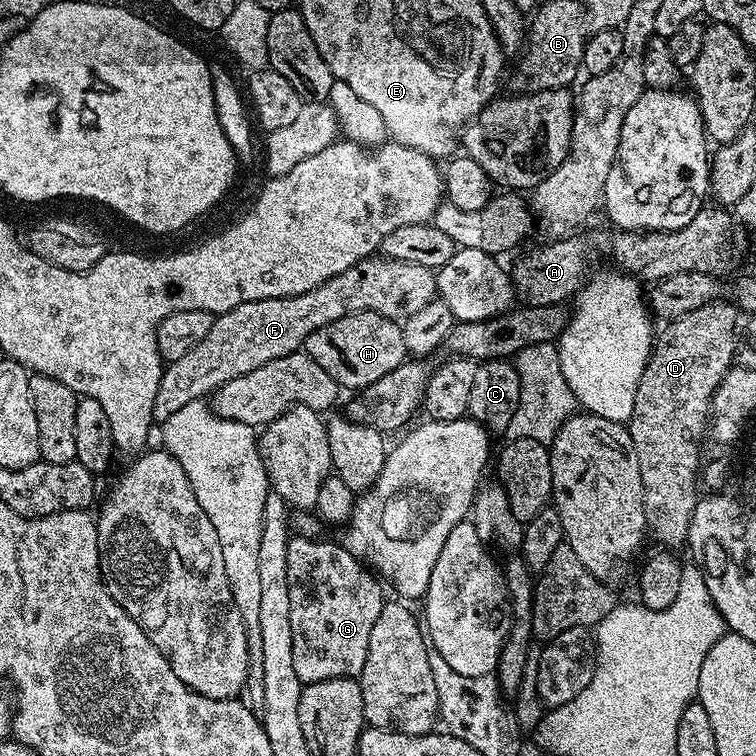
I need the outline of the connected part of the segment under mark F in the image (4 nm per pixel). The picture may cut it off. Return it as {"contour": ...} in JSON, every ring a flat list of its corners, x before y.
{"contour":[[373,254,367,260,358,262,350,270,322,282,322,286,306,294,246,302,234,310,219,313,213,319,210,334,206,334,206,338,202,338,198,346,190,346,190,350,186,350,182,358,171,361,165,367,162,378,158,382,158,394,154,394,153,421,163,422,187,403,211,397,217,388,230,382,230,378,242,378,242,374,250,374,250,370,258,370,258,366,266,366,266,362,274,362,274,358,286,358,286,354,303,349,305,338,314,334,314,330,338,318,355,312,373,312,382,314,387,320,403,322,410,314,418,314,418,310,422,310,422,306,430,303,436,295,436,272,433,269,411,264,405,260,389,260,383,255]]}

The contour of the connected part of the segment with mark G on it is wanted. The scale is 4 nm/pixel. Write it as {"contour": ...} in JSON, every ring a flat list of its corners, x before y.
{"contour":[[296,535,289,539,286,550,286,586,290,586,290,642,294,674,298,674,301,685,339,676,359,677,362,666,366,666,370,630,374,630,374,622,378,622,378,614,382,614,382,606,386,602,379,583,381,581,361,561,344,549,343,543,307,540,304,536]]}

